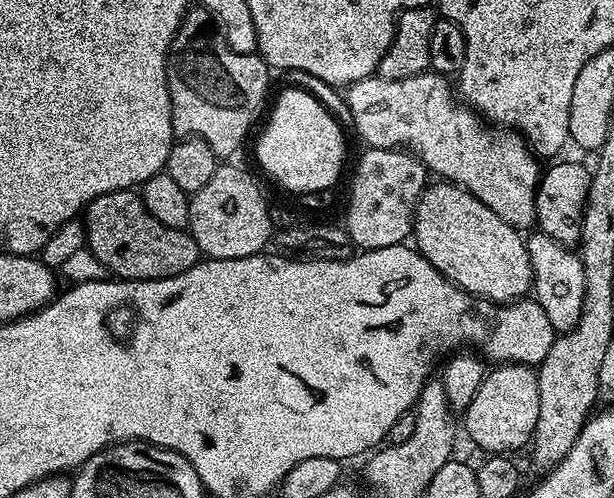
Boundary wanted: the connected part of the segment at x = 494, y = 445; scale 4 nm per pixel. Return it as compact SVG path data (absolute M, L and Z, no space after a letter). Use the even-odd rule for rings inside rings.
M503 363L494 366L479 385L479 393L475 393L471 405L467 405L463 419L470 441L475 446L482 447L482 452L504 455L517 453L513 451L519 450L520 447L528 448L533 442L535 425L539 421L539 381L536 370L527 363Z

